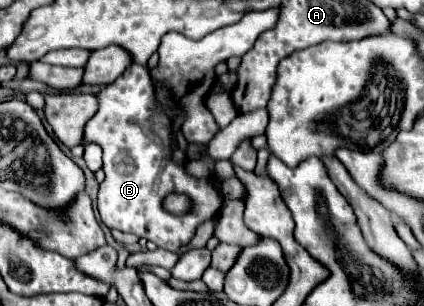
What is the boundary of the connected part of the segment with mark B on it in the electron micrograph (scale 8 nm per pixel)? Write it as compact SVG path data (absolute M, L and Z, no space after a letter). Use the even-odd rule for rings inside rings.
M110 45L98 49L90 55L86 63L84 85L108 85L98 93L100 107L98 113L86 123L84 143L98 143L104 151L104 185L98 193L98 213L108 229L118 229L124 233L134 233L154 241L160 249L180 251L192 241L194 231L200 223L214 217L222 203L220 179L214 175L192 177L184 163L172 159L176 147L172 125L162 107L156 107L156 95L148 71L132 63L132 55ZM170 193L182 193L190 199L190 211L186 215L174 215L164 209L164 199Z

